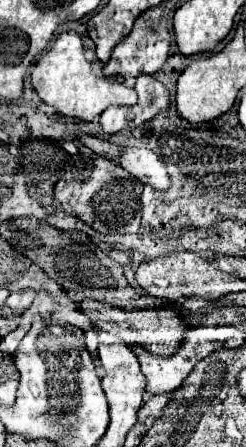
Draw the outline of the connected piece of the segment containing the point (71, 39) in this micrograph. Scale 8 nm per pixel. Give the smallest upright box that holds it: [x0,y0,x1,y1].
[32,31,136,121]

